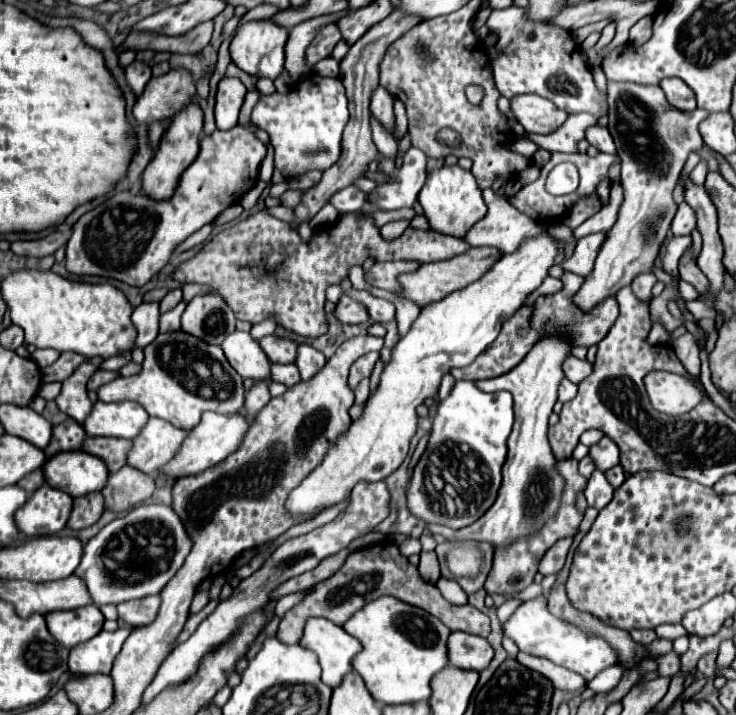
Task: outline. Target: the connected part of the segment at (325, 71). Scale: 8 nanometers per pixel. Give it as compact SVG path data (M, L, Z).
M324 58L320 64L314 66L314 70L318 74L322 74L322 76L338 76L340 66L338 66L338 62L334 58Z

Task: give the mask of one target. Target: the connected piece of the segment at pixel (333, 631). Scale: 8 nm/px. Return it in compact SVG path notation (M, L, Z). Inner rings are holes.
M308 618L298 644L318 656L322 682L332 688L338 686L342 676L352 670L352 658L362 650L354 636L326 618Z

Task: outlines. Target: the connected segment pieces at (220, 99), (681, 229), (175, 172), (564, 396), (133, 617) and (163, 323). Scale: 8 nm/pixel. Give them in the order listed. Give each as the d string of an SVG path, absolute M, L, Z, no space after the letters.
M222 78L216 94L216 126L230 130L238 122L238 112L244 104L246 86L238 78Z
M684 202L678 206L676 218L672 222L672 234L674 236L684 236L690 234L696 228L696 218L694 218L694 210L690 210L690 206L686 206Z
M192 102L190 106L186 106L186 110L182 110L174 116L170 128L166 130L166 134L162 136L162 140L158 144L158 150L156 150L152 162L146 166L146 170L142 174L142 190L148 198L158 198L158 200L170 200L172 198L182 172L198 156L200 138L202 138L202 110L196 102Z
M564 378L564 380L560 382L558 396L560 396L560 402L568 402L568 400L572 400L572 398L576 396L576 384L570 382L568 378Z
M160 596L122 602L118 604L118 614L122 620L126 620L132 626L146 626L146 624L152 624L154 618L158 616L160 602L162 602Z
M180 302L174 310L166 312L160 316L160 332L174 332L174 330L180 330L180 316L184 312L184 302Z

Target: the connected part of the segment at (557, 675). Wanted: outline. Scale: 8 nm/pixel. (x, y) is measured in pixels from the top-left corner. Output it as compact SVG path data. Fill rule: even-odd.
M518 654L518 662L538 674L542 674L544 678L548 678L556 688L562 690L580 690L584 686L584 678L580 674L574 674L562 666L556 666L550 660L538 658L538 656L530 656L530 654Z

